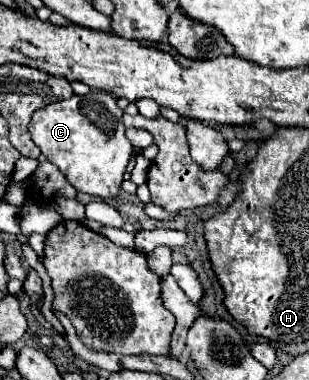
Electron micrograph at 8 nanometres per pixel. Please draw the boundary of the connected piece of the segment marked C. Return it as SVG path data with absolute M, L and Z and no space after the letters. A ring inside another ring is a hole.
M89 91L87 95L73 95L71 99L57 101L33 113L29 131L47 161L53 163L77 191L107 199L115 197L121 189L125 167L133 155L121 117L123 111L111 93Z

